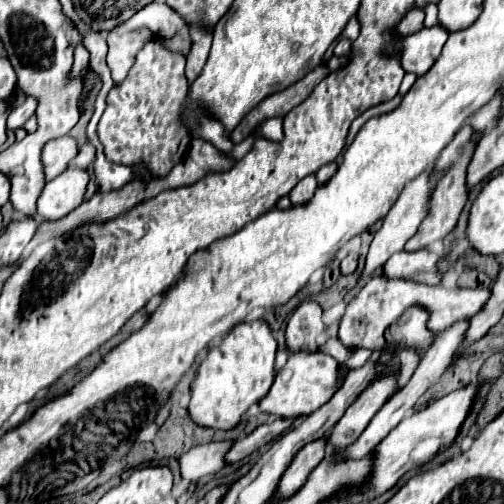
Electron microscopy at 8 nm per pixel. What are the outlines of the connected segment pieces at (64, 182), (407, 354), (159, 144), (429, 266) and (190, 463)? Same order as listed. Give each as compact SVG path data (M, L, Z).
M68 167L56 179L48 181L38 199L40 219L62 219L72 209L76 209L86 193L88 173L76 167Z
M400 347L400 349L398 349L397 357L400 361L402 370L404 370L404 373L400 373L400 379L402 379L402 381L398 381L398 389L402 389L418 366L421 355L415 351L406 349L406 347Z
M162 37L150 39L136 55L136 63L132 65L128 77L110 89L108 107L96 129L108 161L128 165L130 169L138 165L144 167L146 173L140 179L164 177L182 161L186 145L192 141L180 119L180 109L188 91L184 65L186 57L170 51L166 47L166 39Z
M426 249L422 251L400 251L392 255L384 265L386 279L412 279L426 285L440 283L440 273L436 269L436 261L440 257Z
M214 441L214 443L198 445L198 447L192 447L190 451L186 451L180 457L182 479L194 483L200 477L216 475L220 469L224 469L228 465L226 451L230 451L232 445L234 445L234 441Z

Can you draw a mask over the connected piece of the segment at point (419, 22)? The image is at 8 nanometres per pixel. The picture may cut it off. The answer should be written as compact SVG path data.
M418 8L412 9L398 24L395 32L401 36L408 36L415 33L423 28L424 18L425 13L423 10Z

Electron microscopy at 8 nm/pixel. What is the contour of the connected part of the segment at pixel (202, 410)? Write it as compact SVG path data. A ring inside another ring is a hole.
M262 319L238 323L222 339L220 347L208 351L208 357L198 369L198 379L192 387L188 411L198 425L212 429L232 429L250 405L258 403L274 381L276 339L270 325Z

